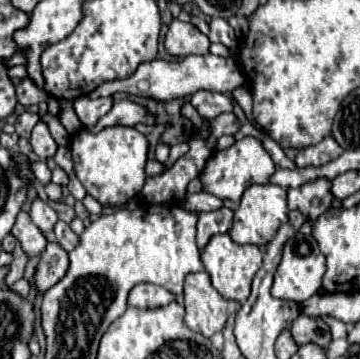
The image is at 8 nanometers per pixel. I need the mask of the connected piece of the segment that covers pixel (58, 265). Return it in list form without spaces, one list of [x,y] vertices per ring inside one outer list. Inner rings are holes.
[[[55,241],[47,243],[45,251],[39,255],[39,265],[35,269],[35,287],[39,293],[45,293],[49,287],[53,287],[63,273],[67,273],[67,251],[63,251]]]

